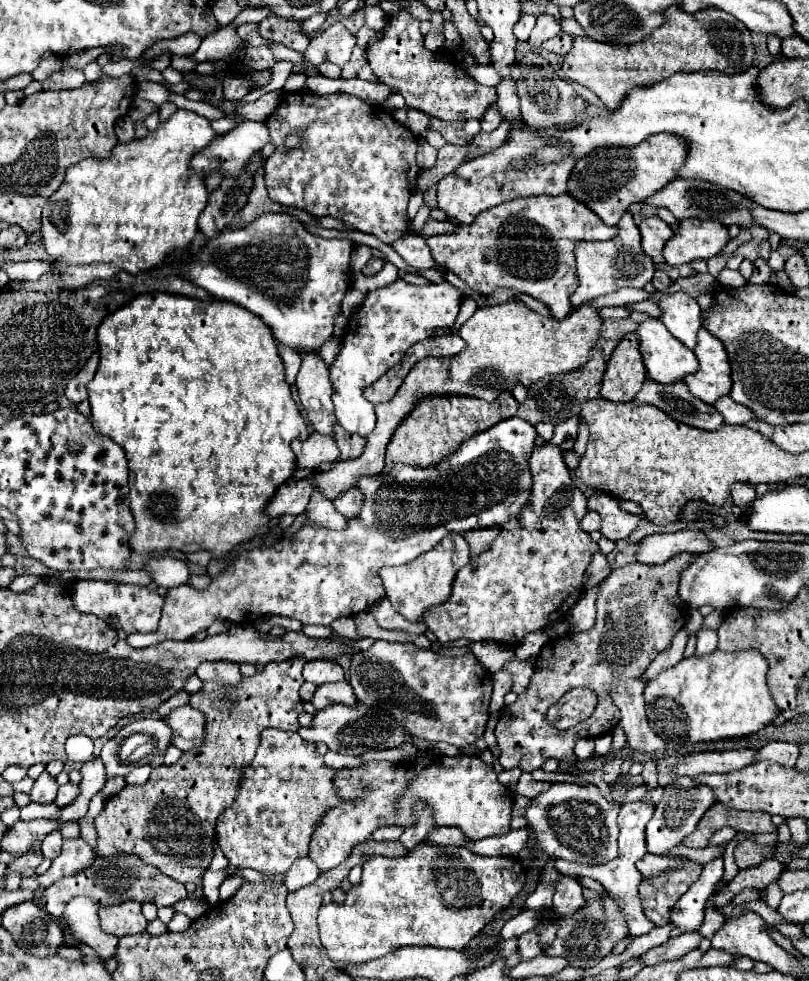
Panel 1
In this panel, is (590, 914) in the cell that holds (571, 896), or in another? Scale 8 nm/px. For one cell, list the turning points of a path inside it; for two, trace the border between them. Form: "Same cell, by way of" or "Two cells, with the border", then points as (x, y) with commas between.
Two cells, with the border (558, 917), (572, 916), (572, 914), (579, 912), (586, 905), (587, 898)

